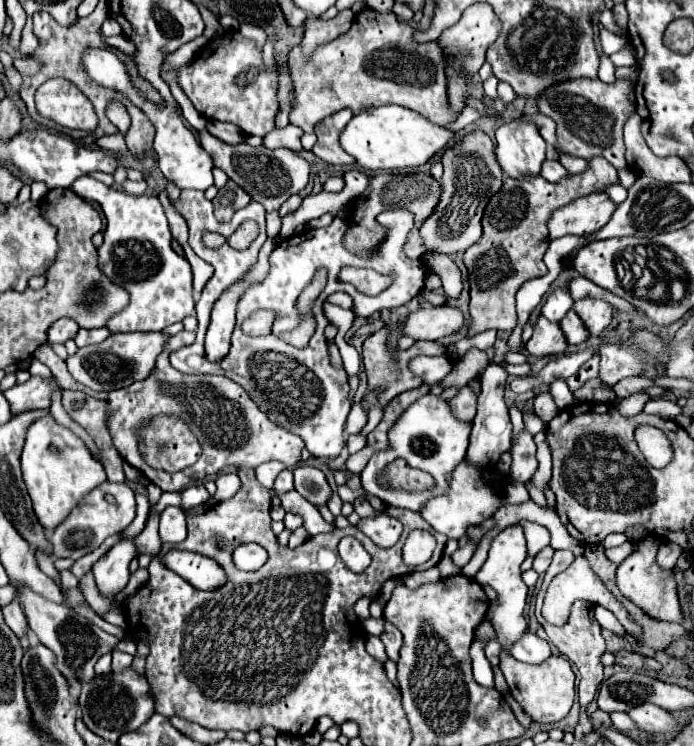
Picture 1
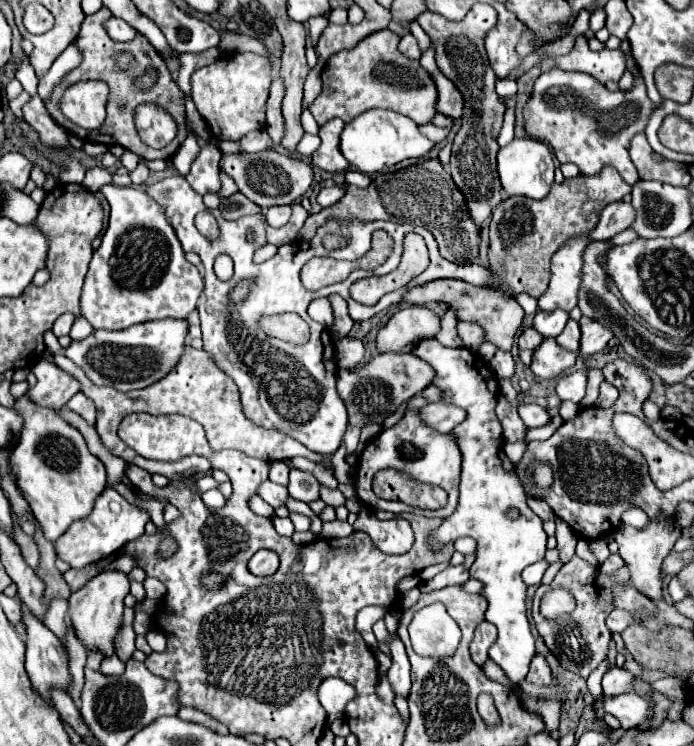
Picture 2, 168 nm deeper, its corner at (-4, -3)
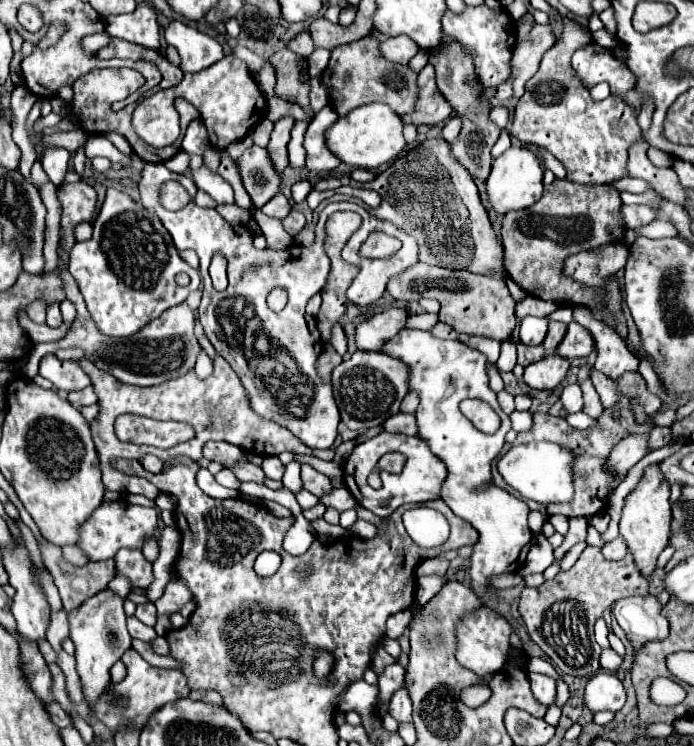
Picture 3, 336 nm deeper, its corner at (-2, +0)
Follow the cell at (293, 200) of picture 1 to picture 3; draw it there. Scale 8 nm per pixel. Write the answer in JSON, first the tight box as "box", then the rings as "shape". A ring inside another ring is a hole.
{"box":[282,208,306,238],"shape":[[[292,208],[292,212],[282,220],[282,226],[284,226],[284,230],[294,238],[302,228],[304,228],[304,224],[306,224],[306,220],[304,220],[304,216],[296,210],[296,208]]]}

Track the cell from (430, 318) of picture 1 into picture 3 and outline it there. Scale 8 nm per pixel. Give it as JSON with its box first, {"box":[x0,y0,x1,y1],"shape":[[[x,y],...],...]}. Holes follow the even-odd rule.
{"box":[356,308,408,350],"shape":[[[388,308],[384,312],[368,316],[356,326],[356,346],[358,350],[380,350],[386,340],[404,328],[408,312],[402,308]]]}

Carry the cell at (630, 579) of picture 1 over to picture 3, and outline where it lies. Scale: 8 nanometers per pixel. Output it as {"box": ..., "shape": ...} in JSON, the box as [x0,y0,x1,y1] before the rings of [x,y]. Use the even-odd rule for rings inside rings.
{"box":[620,464,672,576],"shape":[[[650,464],[650,466],[646,466],[636,488],[626,496],[624,508],[622,508],[622,518],[620,518],[620,534],[624,536],[624,540],[630,548],[630,554],[634,556],[634,560],[644,576],[654,572],[660,552],[668,546],[670,520],[672,520],[670,484],[664,478],[664,474],[658,470],[658,464]]]}

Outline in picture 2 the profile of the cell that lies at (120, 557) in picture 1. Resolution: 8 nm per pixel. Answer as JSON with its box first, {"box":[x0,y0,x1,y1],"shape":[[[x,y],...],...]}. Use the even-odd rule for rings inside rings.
{"box":[68,571,130,657],"shape":[[[102,571],[94,579],[90,579],[82,589],[74,591],[68,599],[70,603],[70,619],[76,629],[80,641],[86,643],[90,651],[100,651],[104,657],[114,653],[114,635],[120,627],[122,611],[124,611],[124,597],[130,593],[128,575],[122,571]]]}

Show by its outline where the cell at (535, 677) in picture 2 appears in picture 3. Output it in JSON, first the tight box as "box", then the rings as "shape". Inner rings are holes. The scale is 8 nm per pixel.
{"box":[528,674,556,706],"shape":[[[528,674],[530,684],[532,684],[532,692],[534,698],[544,704],[544,706],[552,706],[556,702],[556,682],[550,676],[544,674]]]}

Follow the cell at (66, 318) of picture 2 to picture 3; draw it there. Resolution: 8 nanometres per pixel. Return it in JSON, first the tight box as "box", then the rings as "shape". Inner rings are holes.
{"box":[46,302,62,328],"shape":[[[52,302],[52,304],[48,306],[46,324],[48,324],[50,328],[56,328],[56,326],[62,324],[62,314],[60,314],[60,304],[58,304],[58,302]]]}

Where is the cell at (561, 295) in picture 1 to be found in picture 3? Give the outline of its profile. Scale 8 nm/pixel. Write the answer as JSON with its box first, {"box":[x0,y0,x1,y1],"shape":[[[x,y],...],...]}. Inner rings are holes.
{"box":[520,316,548,344],"shape":[[[528,316],[526,320],[520,322],[520,342],[522,344],[542,344],[544,336],[546,336],[546,328],[548,328],[548,320],[546,318],[534,318]]]}

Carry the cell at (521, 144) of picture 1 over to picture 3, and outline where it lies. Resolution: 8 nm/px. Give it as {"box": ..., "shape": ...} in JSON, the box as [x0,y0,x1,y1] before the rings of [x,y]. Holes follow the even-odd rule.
{"box":[486,148,542,214],"shape":[[[508,148],[502,156],[498,156],[492,162],[492,172],[486,180],[486,194],[488,194],[488,202],[490,206],[498,212],[498,214],[506,214],[512,210],[522,210],[532,206],[534,202],[540,200],[542,196],[542,162],[540,158],[526,150],[526,148]]]}

